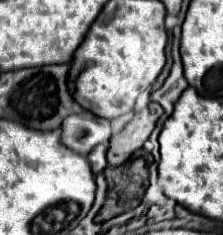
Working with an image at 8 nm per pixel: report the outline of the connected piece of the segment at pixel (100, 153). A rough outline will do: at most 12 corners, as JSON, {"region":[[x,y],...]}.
{"region":[[107,144],[95,146],[87,156],[93,174],[107,166]]}

